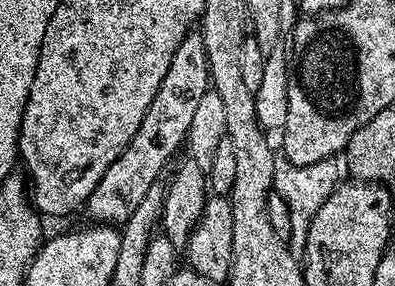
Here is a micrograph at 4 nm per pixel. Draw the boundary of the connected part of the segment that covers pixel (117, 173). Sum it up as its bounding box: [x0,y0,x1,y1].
[87,33,210,225]

